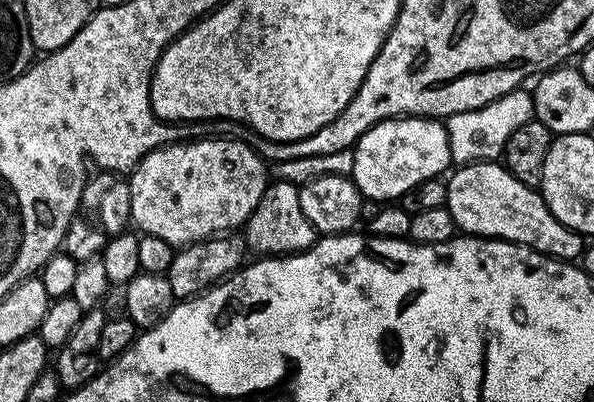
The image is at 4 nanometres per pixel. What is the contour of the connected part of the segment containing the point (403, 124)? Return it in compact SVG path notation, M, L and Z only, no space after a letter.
M399 116L391 120L380 120L359 137L353 148L353 174L351 179L359 186L362 196L382 202L397 202L411 186L424 180L435 180L441 171L451 164L451 142L440 119L427 116Z

